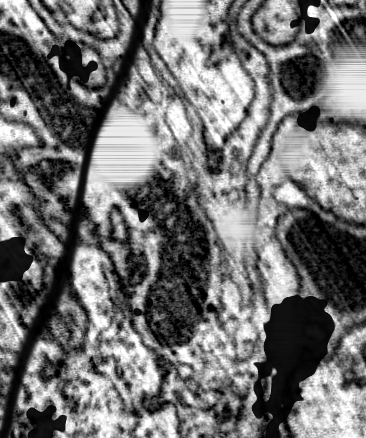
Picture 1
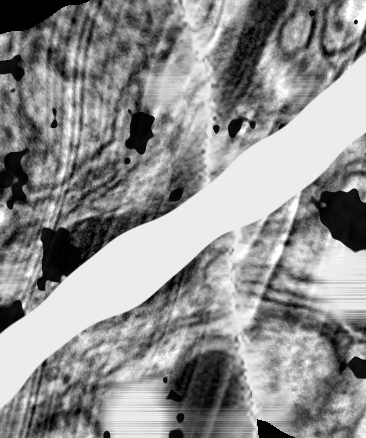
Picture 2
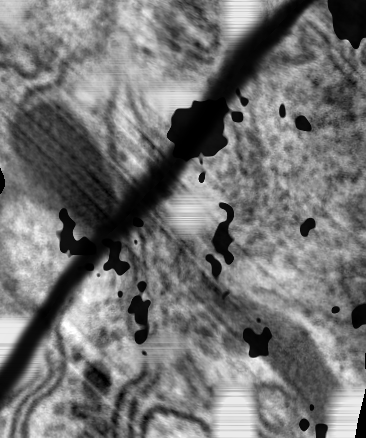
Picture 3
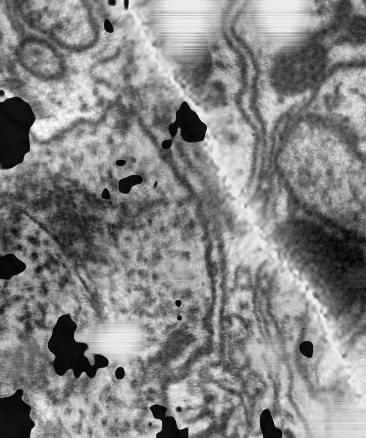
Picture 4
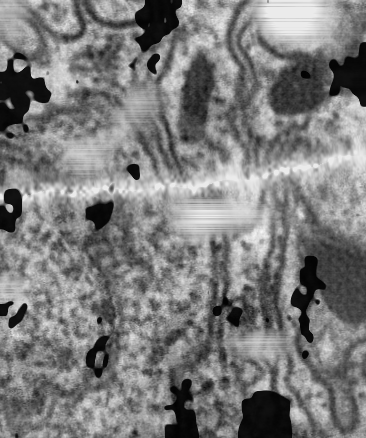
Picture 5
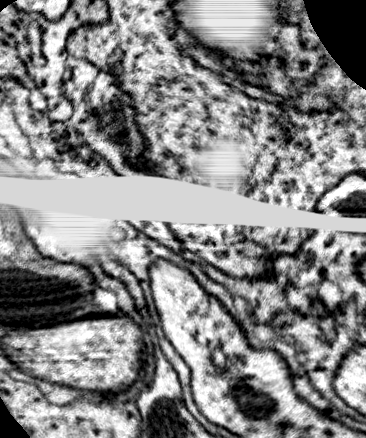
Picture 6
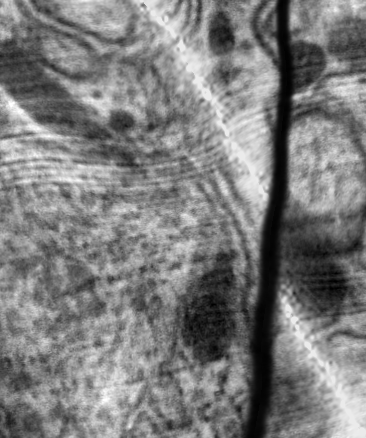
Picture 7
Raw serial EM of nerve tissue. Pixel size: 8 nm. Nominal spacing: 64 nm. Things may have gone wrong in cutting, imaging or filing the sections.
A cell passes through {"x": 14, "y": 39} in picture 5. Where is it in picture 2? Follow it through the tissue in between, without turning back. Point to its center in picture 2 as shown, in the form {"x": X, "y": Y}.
{"x": 295, "y": 35}

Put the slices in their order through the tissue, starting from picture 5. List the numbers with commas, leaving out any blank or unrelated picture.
5, 4, 6, 7, 3, 2, 1

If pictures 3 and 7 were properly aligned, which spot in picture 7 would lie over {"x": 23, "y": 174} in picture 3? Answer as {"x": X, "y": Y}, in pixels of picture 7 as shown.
{"x": 337, "y": 248}

